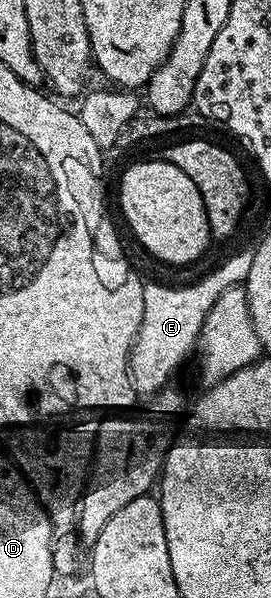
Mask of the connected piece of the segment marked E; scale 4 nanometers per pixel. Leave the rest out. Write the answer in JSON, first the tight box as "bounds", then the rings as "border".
{"bounds":[128,250,253,398],"border":[[[253,250],[242,251],[228,258],[198,283],[182,289],[166,287],[151,281],[145,284],[143,321],[128,356],[129,377],[137,396],[151,398],[171,382],[169,379],[178,365],[191,351],[193,354],[199,342],[200,331],[205,325],[206,315],[214,307],[214,303],[218,301],[223,291],[234,285],[243,284],[247,280],[253,255]]]}

